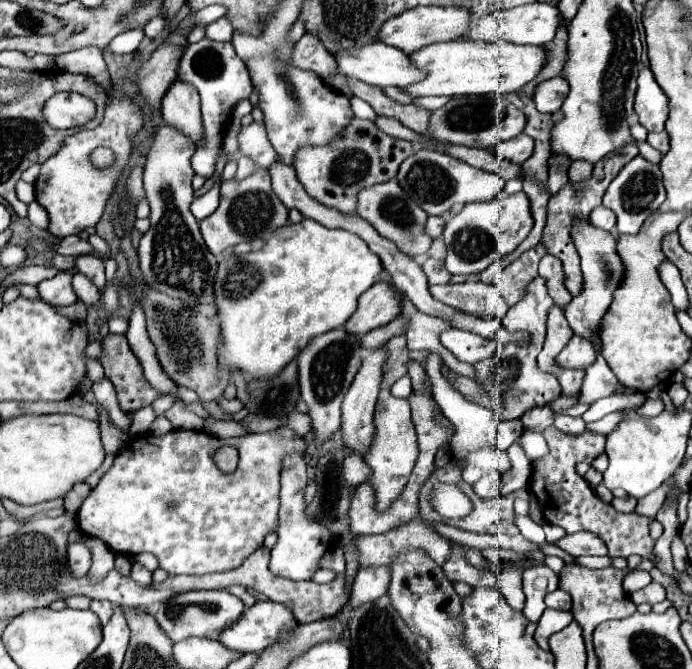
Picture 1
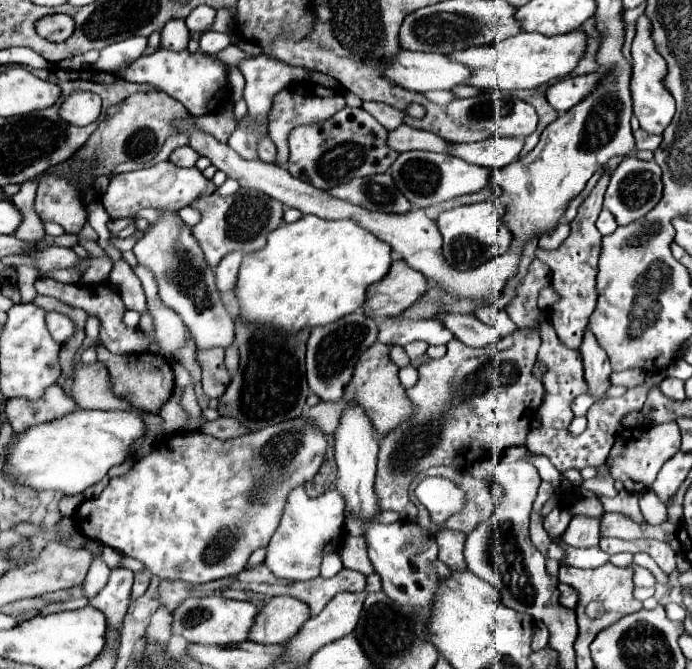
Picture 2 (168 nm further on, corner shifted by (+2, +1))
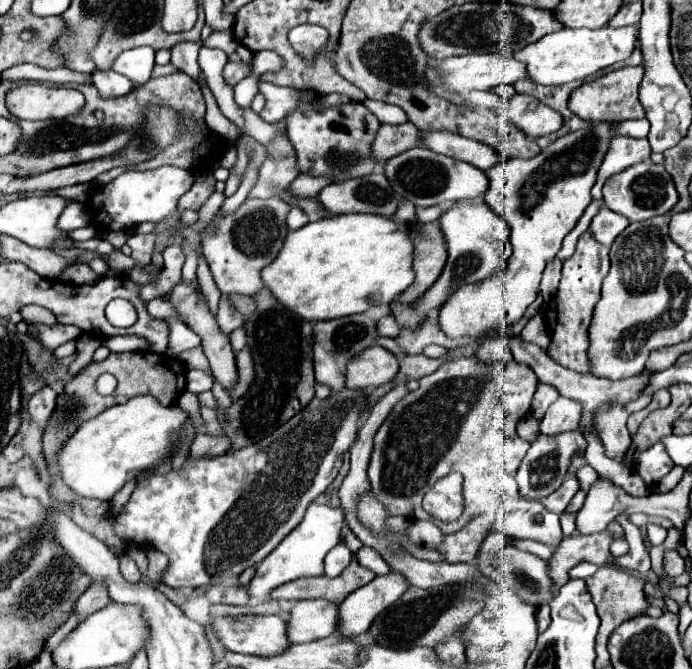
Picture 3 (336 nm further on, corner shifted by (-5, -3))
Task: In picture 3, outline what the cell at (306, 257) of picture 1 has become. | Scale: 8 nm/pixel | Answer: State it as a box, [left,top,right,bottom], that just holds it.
[261,213,415,321]

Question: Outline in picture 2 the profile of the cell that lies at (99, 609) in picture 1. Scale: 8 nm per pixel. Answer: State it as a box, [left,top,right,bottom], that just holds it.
[82,539,110,599]

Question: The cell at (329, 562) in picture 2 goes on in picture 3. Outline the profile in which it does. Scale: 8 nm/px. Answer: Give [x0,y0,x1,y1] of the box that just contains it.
[325,543,351,577]

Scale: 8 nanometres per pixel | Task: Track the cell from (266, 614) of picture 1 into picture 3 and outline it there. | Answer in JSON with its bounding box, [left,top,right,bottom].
[289,599,339,643]

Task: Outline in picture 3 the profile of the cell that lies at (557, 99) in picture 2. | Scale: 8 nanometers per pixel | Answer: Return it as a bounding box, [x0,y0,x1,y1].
[569,65,645,123]

